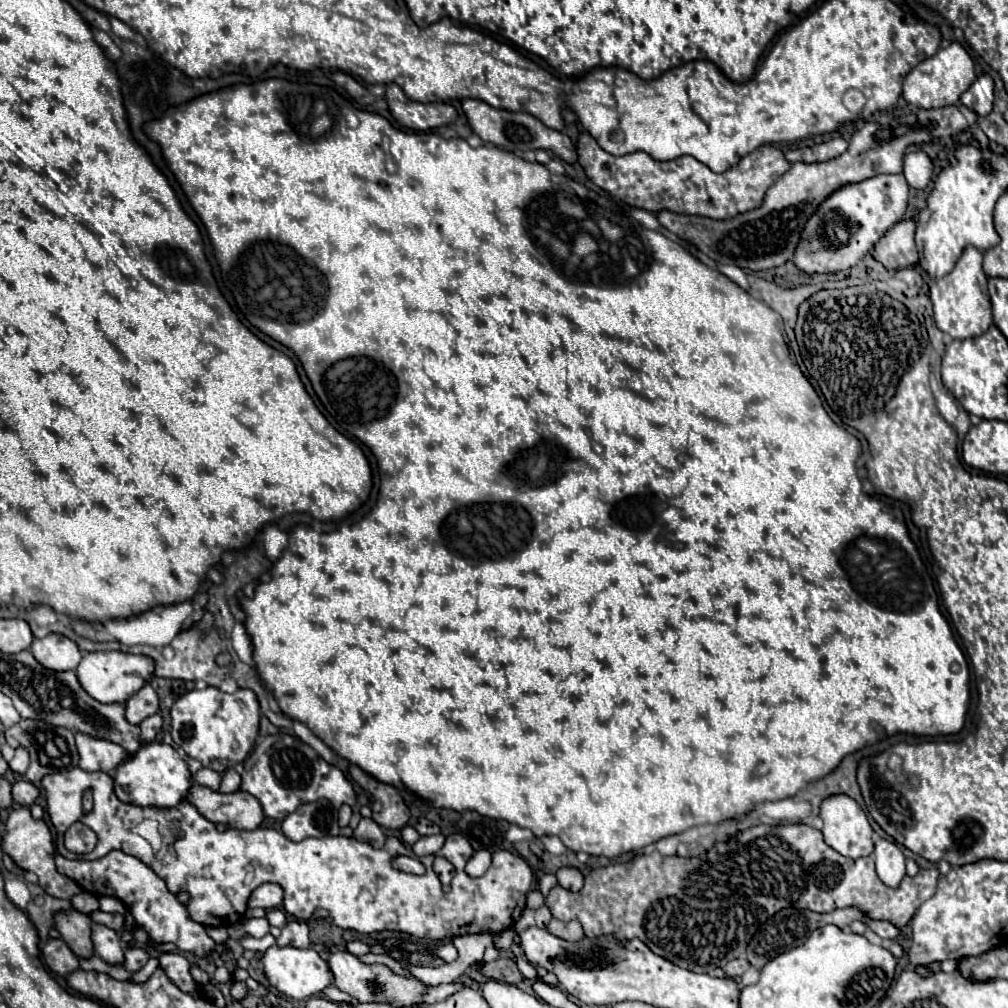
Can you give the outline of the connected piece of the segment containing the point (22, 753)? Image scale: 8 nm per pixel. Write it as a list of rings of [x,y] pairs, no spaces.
[[[18,748],[14,758],[10,760],[10,768],[16,772],[16,774],[24,774],[28,770],[28,752],[24,748]]]

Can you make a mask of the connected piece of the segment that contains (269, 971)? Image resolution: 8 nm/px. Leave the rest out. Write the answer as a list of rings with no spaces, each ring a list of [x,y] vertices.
[[[272,946],[268,948],[262,958],[260,958],[262,966],[264,966],[264,974],[268,978],[268,982],[282,994],[296,998],[296,1000],[304,1000],[304,998],[312,998],[316,994],[320,994],[326,986],[332,984],[332,974],[328,970],[326,960],[320,958],[320,954],[312,948],[294,948],[294,946]]]

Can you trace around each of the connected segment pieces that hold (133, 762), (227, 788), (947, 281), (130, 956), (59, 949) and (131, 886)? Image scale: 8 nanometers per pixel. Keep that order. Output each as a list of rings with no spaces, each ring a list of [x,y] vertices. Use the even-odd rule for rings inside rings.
[[[146,742],[138,752],[130,754],[124,762],[120,762],[114,772],[114,794],[122,802],[134,802],[136,806],[160,806],[170,808],[176,806],[188,794],[188,788],[194,784],[188,766],[178,758],[176,750],[168,744]]]
[[[228,770],[224,776],[222,776],[222,782],[220,782],[220,790],[222,792],[236,792],[240,788],[240,774],[236,770]]]
[[[966,246],[962,256],[958,258],[954,270],[946,274],[944,278],[936,280],[934,286],[930,286],[930,300],[934,308],[934,320],[936,326],[950,334],[952,338],[964,340],[980,336],[988,330],[992,324],[992,304],[986,288],[986,274],[982,272],[982,252],[974,246]]]
[[[128,948],[126,954],[124,954],[124,964],[122,966],[128,972],[138,972],[146,964],[146,960],[148,960],[146,950],[142,950],[142,948]]]
[[[62,938],[58,940],[48,940],[46,946],[42,948],[42,956],[44,962],[48,964],[48,968],[60,976],[66,976],[74,970],[78,970],[80,960],[76,958],[76,954],[66,946],[66,942]]]
[[[114,850],[114,852],[110,852],[104,858],[98,858],[94,862],[68,860],[60,854],[56,854],[54,860],[56,860],[56,870],[60,874],[72,878],[74,882],[78,882],[78,886],[84,892],[88,892],[96,898],[100,898],[100,896],[120,898],[124,902],[124,906],[128,908],[128,912],[138,922],[138,926],[142,926],[148,932],[148,936],[154,938],[156,942],[160,942],[160,944],[162,942],[174,942],[180,950],[194,952],[198,956],[206,956],[214,950],[216,942],[206,934],[204,926],[190,918],[186,906],[180,904],[174,894],[170,894],[166,882],[162,878],[158,878],[138,858]]]

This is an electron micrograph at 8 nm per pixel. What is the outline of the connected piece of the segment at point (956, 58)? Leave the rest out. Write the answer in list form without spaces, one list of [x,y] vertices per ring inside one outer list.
[[[950,42],[950,46],[940,48],[934,56],[922,60],[904,78],[904,100],[916,108],[942,108],[958,104],[962,92],[974,82],[974,62],[960,42]]]

